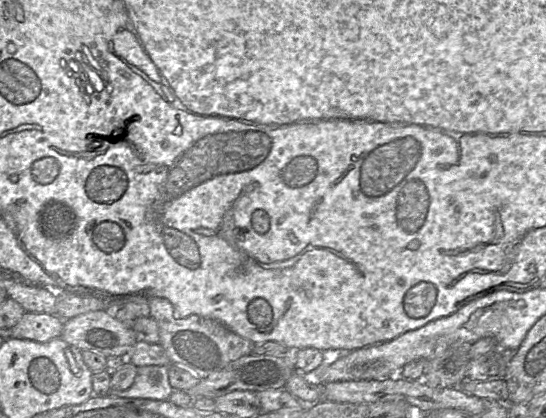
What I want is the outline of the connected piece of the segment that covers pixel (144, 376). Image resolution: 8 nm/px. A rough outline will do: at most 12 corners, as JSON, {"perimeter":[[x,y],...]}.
{"perimeter":[[169,366],[137,367],[119,398],[168,400],[174,389]]}

